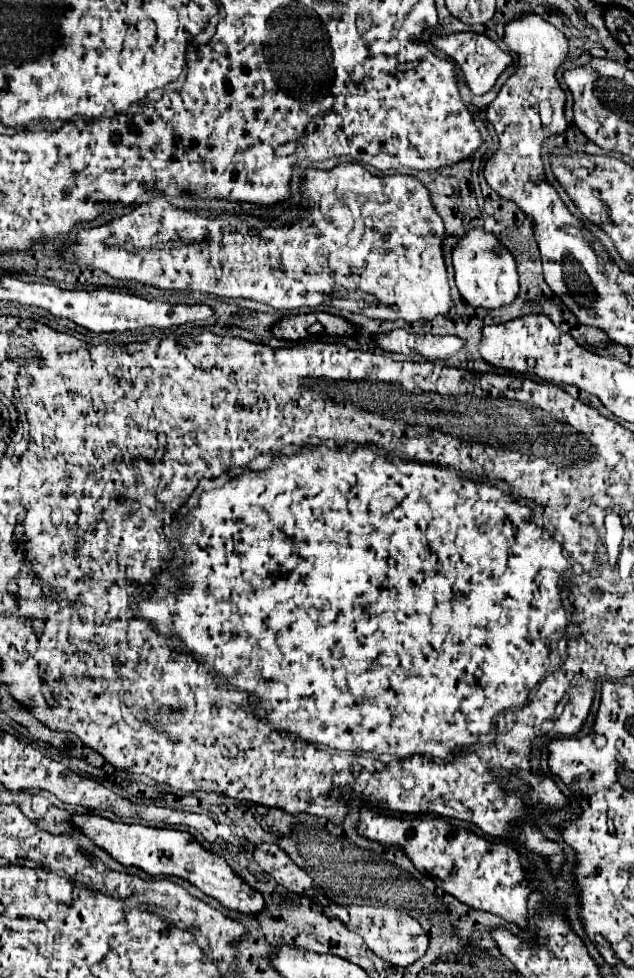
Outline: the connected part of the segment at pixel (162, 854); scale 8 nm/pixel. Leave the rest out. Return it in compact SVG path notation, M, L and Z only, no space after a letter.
M73 814L71 824L81 830L97 848L103 848L111 854L111 858L123 866L137 866L149 876L177 876L193 886L197 886L203 894L213 896L225 908L237 912L261 912L265 908L263 896L247 886L225 862L225 858L203 848L191 834L169 830L169 828L151 828L143 824L123 824L111 822L107 818L95 814Z

